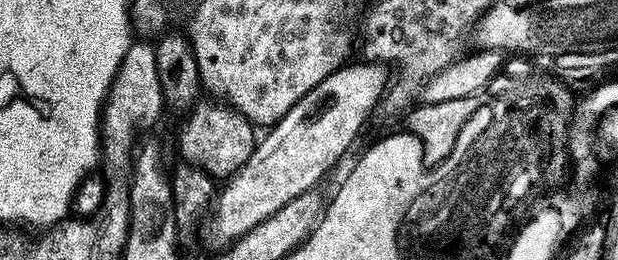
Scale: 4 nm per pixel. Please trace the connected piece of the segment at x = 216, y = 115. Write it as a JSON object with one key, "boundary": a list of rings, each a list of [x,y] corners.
{"boundary":[[[209,98],[196,103],[184,117],[186,120],[181,128],[181,152],[185,156],[182,157],[184,163],[194,164],[213,177],[214,181],[225,182],[243,170],[243,166],[247,166],[251,154],[255,154],[257,149],[259,132],[246,116],[241,116],[228,104],[206,99]]]}

